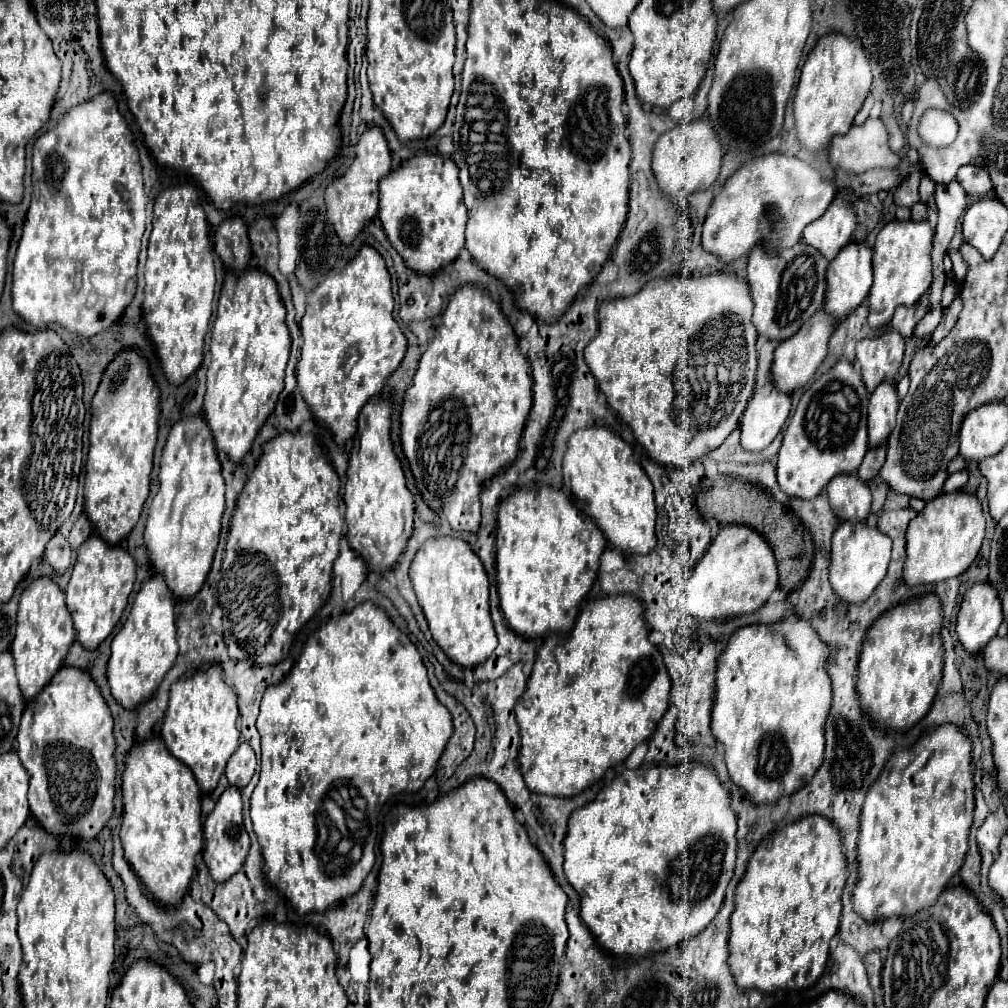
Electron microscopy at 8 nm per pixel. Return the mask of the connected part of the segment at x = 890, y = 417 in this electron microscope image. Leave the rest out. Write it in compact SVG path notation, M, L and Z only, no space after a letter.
M886 381L886 385L878 385L878 389L870 397L868 405L868 439L870 447L880 447L888 441L892 429L896 427L900 399L896 395L896 385Z

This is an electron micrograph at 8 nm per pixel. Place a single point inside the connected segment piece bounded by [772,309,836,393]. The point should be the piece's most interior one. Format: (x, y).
(796, 360)

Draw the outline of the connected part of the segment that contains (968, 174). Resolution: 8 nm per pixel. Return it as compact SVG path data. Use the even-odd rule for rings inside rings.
M962 165L958 169L956 181L964 187L964 191L968 195L974 195L974 197L978 197L978 195L982 197L992 189L990 175L986 173L986 169L982 169L978 165Z

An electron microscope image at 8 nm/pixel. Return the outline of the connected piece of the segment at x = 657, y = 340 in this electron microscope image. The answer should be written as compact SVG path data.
M716 273L708 277L670 277L662 281L650 281L646 289L638 291L634 297L620 297L614 301L604 301L598 309L600 317L600 329L598 335L588 343L584 349L586 363L592 371L592 375L598 381L598 389L606 395L606 401L610 407L618 411L620 419L630 425L634 439L644 447L650 459L654 459L662 467L674 467L674 469L686 469L706 453L718 449L726 437L738 427L740 417L746 409L748 399L754 391L754 375L756 375L756 329L750 321L752 317L752 297L750 287L744 279L732 277L726 273Z

